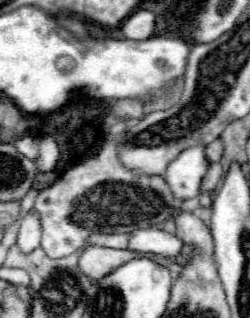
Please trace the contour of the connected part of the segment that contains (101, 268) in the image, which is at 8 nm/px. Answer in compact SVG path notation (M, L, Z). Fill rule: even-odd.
M86 247L84 253L80 255L80 271L90 277L92 281L98 281L106 275L110 275L114 269L118 269L120 265L124 265L126 261L132 261L132 259L140 259L140 257L148 257L148 259L154 259L152 255L142 255L138 251L122 251L122 249L106 249L106 247Z

